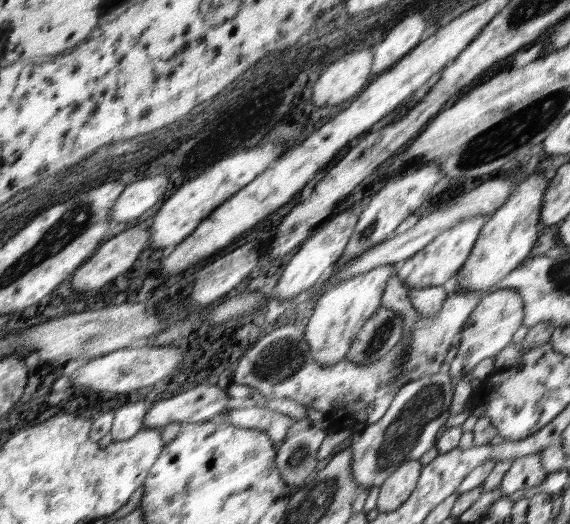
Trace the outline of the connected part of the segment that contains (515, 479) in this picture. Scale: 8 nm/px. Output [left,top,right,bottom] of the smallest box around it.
[499,451,547,497]

